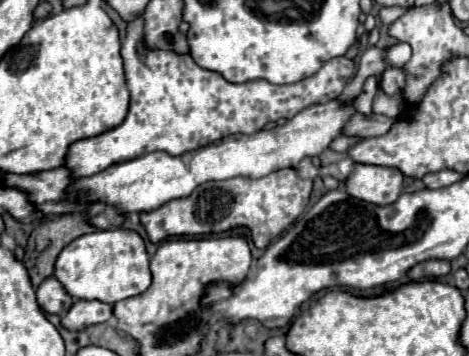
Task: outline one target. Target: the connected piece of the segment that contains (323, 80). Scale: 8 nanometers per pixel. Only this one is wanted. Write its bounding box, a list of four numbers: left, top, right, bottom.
[65,19,355,177]

